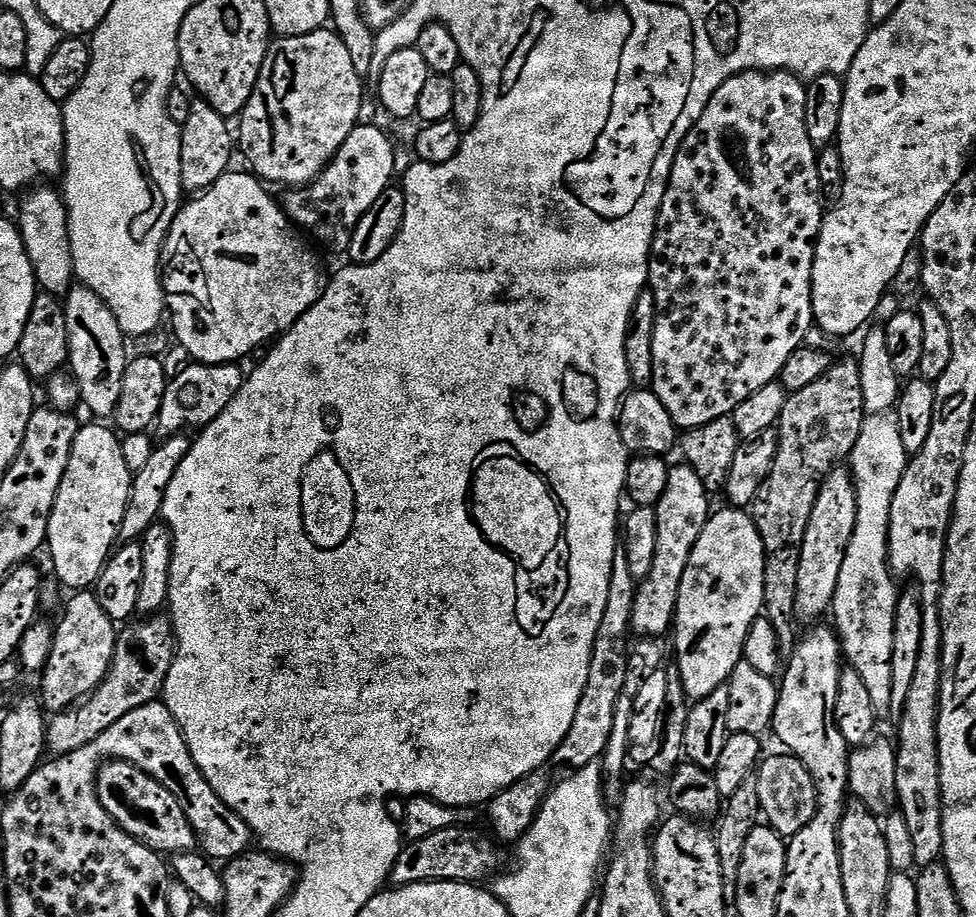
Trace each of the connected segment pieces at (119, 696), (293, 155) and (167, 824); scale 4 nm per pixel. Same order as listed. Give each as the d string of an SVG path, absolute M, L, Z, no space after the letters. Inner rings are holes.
M153 614L121 627L106 678L79 704L55 713L47 721L47 751L53 757L68 756L74 750L94 742L98 734L110 730L110 726L114 726L118 718L126 718L130 710L153 703L163 693L166 674L175 654L176 637L172 635L172 622L167 615Z
M320 27L310 34L273 39L268 45L268 53L248 105L238 117L238 148L252 163L251 171L269 185L303 186L312 183L332 161L342 142L346 142L346 138L361 123L364 88L360 84L363 84L362 78L354 70L350 50L346 50L342 38L335 31Z
M109 759L101 763L96 774L96 793L102 806L116 820L118 827L140 843L148 845L153 852L177 854L191 852L197 847L196 831L186 818L186 810L178 806L178 798L166 786L150 778L125 760Z

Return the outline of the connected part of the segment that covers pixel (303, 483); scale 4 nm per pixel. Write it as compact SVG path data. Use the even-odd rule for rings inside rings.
M321 454L312 460L304 460L304 464L306 468L300 468L300 476L296 476L300 536L312 544L312 552L340 552L340 548L352 548L352 536L356 536L356 516L360 516L360 496L356 496L356 484L348 484L347 479L341 478L342 469L334 454Z

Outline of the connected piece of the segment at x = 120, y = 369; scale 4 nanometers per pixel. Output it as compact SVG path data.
M76 286L63 297L68 335L68 364L80 387L80 404L93 412L93 417L115 417L118 398L122 394L122 378L128 368L130 353L124 349L126 337L118 326L118 318L90 289Z

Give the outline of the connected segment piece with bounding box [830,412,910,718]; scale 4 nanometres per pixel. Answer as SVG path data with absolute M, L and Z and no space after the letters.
M883 412L877 416L868 416L867 419L865 419L862 430L858 434L858 442L853 446L850 457L850 471L852 473L852 482L856 487L857 506L856 521L854 522L854 534L850 538L850 542L846 546L846 554L842 558L842 570L838 574L838 590L834 594L834 598L832 599L832 606L830 609L831 619L836 619L834 628L838 633L843 659L847 661L851 668L858 670L858 675L861 676L862 682L866 686L866 691L870 694L870 702L874 702L874 710L876 711L877 717L880 718L884 718L884 716L887 717L891 710L891 658L893 657L894 622L898 599L898 589L896 590L895 584L897 581L894 579L894 573L892 569L888 567L888 527L890 526L890 506L892 505L894 494L898 490L898 482L902 482L902 474L908 468L909 459L910 453L902 446L902 437L898 435L898 422L896 421L895 415L893 415L892 412Z

